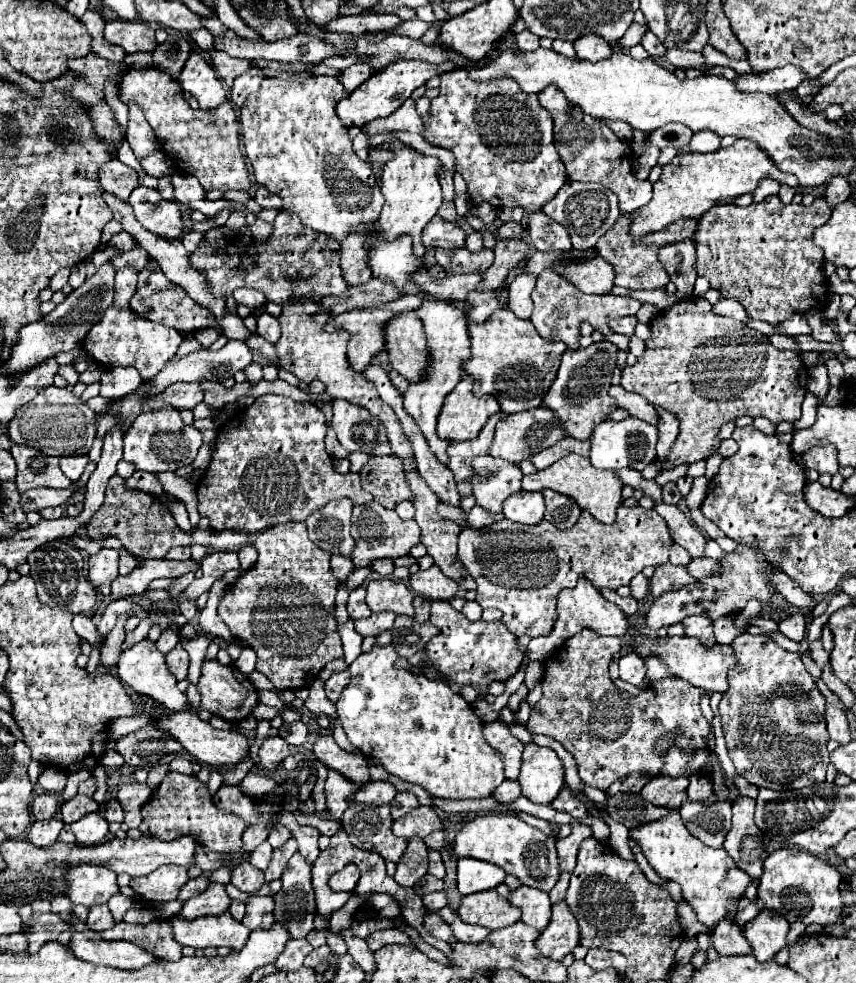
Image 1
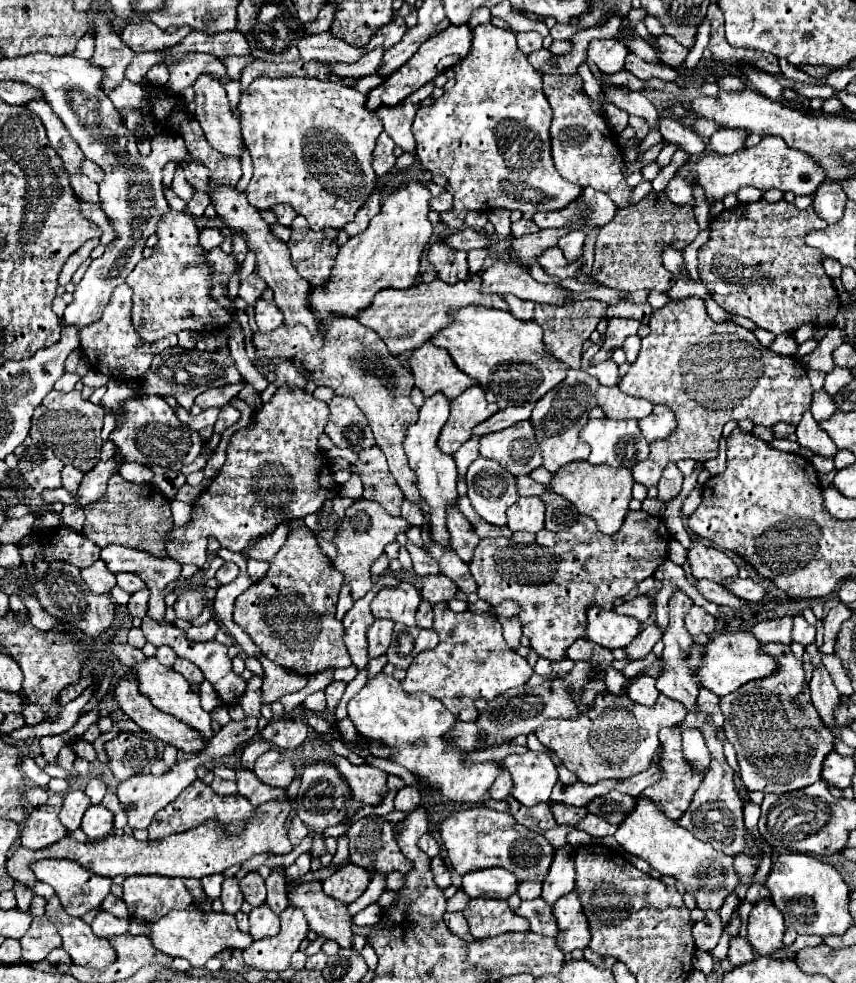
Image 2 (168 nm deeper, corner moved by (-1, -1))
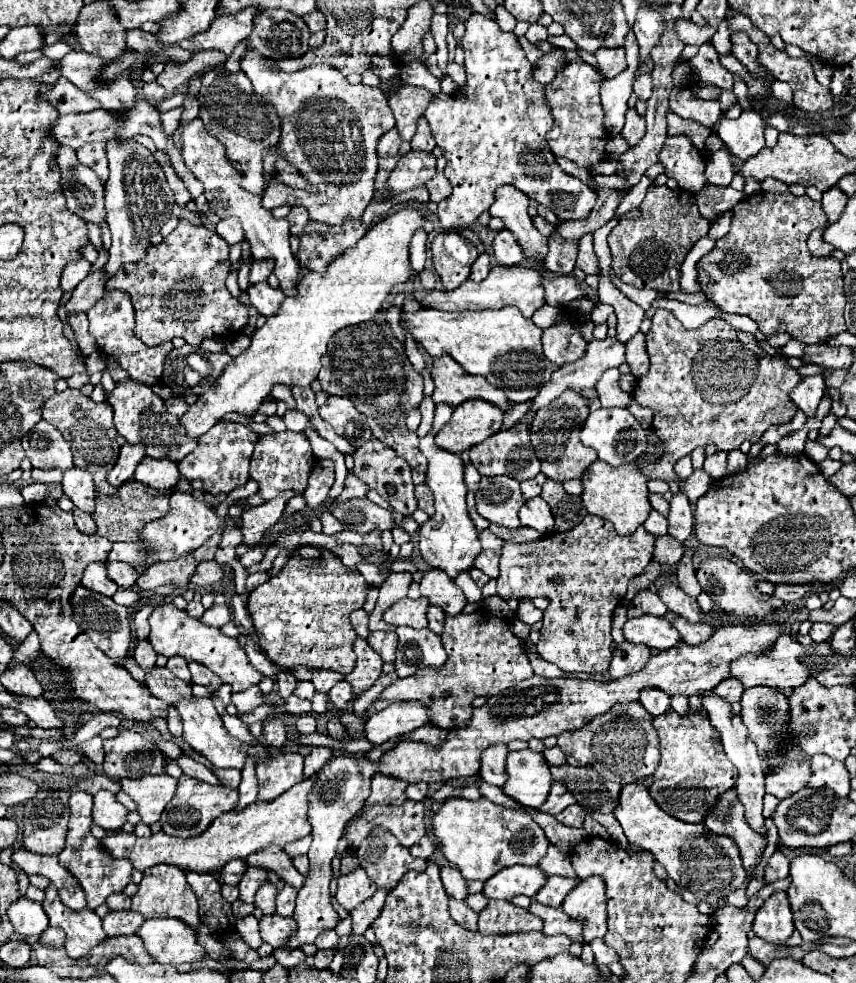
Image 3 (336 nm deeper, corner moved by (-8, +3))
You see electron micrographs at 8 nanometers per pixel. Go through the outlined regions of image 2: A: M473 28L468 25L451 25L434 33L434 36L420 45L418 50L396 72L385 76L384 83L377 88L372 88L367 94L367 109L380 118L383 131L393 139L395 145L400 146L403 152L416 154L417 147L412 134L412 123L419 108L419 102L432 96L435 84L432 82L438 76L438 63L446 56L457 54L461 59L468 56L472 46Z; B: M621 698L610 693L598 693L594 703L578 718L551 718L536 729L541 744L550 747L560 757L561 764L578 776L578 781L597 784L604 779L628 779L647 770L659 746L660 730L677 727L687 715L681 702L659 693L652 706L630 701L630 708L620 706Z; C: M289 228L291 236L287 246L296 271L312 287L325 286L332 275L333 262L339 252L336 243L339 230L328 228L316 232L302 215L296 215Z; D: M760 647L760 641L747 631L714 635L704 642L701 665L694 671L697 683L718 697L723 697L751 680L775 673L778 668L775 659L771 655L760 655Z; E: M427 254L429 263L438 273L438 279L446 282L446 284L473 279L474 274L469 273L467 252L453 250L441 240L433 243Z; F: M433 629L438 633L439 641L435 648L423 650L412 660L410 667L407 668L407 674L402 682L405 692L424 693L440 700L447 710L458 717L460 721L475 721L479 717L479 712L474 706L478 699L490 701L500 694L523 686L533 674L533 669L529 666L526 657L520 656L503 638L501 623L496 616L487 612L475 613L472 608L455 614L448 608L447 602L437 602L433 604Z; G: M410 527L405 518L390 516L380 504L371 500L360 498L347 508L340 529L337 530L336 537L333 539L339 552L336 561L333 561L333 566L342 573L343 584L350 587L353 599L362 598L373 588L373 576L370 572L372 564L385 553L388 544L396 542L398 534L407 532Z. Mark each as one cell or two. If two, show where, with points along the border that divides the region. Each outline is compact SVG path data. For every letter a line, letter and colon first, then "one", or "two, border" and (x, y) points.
A: two, border (431, 81), (427, 81), (398, 103), (390, 106), (382, 105), (374, 112)
B: one
C: one
D: one
E: one
F: one
G: one

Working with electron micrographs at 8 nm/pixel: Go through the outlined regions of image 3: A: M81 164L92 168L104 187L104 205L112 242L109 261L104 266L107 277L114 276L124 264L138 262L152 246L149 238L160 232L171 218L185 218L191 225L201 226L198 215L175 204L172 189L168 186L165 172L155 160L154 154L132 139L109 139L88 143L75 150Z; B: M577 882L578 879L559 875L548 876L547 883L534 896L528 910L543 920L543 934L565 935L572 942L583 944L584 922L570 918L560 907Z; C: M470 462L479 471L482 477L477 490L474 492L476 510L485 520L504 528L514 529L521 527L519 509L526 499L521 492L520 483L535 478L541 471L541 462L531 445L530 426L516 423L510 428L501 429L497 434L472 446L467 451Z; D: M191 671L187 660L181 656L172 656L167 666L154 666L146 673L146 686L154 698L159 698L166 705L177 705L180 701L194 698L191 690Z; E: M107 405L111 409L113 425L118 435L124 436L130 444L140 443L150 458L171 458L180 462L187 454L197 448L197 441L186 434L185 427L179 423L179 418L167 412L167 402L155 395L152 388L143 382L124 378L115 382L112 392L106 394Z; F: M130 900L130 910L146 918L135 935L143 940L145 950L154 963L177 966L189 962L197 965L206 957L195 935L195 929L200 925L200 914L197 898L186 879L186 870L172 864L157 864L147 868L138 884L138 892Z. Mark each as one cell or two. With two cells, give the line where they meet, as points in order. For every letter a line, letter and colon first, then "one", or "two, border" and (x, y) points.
A: two, border (105, 141), (105, 153), (109, 170), (105, 187)
B: two, border (533, 899), (544, 905), (559, 907)
C: two, border (482, 477), (507, 475), (513, 477), (519, 483)
D: two, border (166, 666), (176, 677), (190, 683)
E: one
F: two, border (146, 919), (174, 917), (194, 929)

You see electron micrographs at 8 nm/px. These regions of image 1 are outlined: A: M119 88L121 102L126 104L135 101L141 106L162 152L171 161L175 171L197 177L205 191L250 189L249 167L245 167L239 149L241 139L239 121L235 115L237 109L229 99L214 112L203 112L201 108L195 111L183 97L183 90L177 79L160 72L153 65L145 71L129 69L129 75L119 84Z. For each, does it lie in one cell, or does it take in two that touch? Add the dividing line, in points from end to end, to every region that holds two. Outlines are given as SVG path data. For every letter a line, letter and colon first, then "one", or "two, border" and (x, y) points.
A: one

